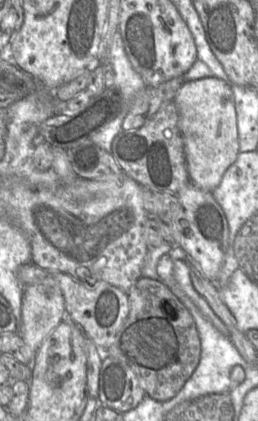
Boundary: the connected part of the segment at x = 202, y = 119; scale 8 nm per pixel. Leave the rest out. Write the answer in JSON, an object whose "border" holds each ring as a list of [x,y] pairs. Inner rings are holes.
{"border":[[[215,76],[188,81],[176,93],[174,102],[190,182],[200,189],[212,192],[219,186],[224,173],[240,153],[231,87]]]}

